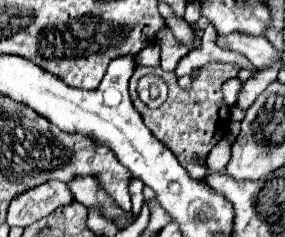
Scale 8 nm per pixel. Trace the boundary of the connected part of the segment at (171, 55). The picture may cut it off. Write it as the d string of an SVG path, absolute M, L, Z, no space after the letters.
M163 24L161 36L157 38L160 45L160 66L164 71L173 72L179 64L181 58L185 58L189 54L189 46L181 44L179 40L175 40L173 32Z

